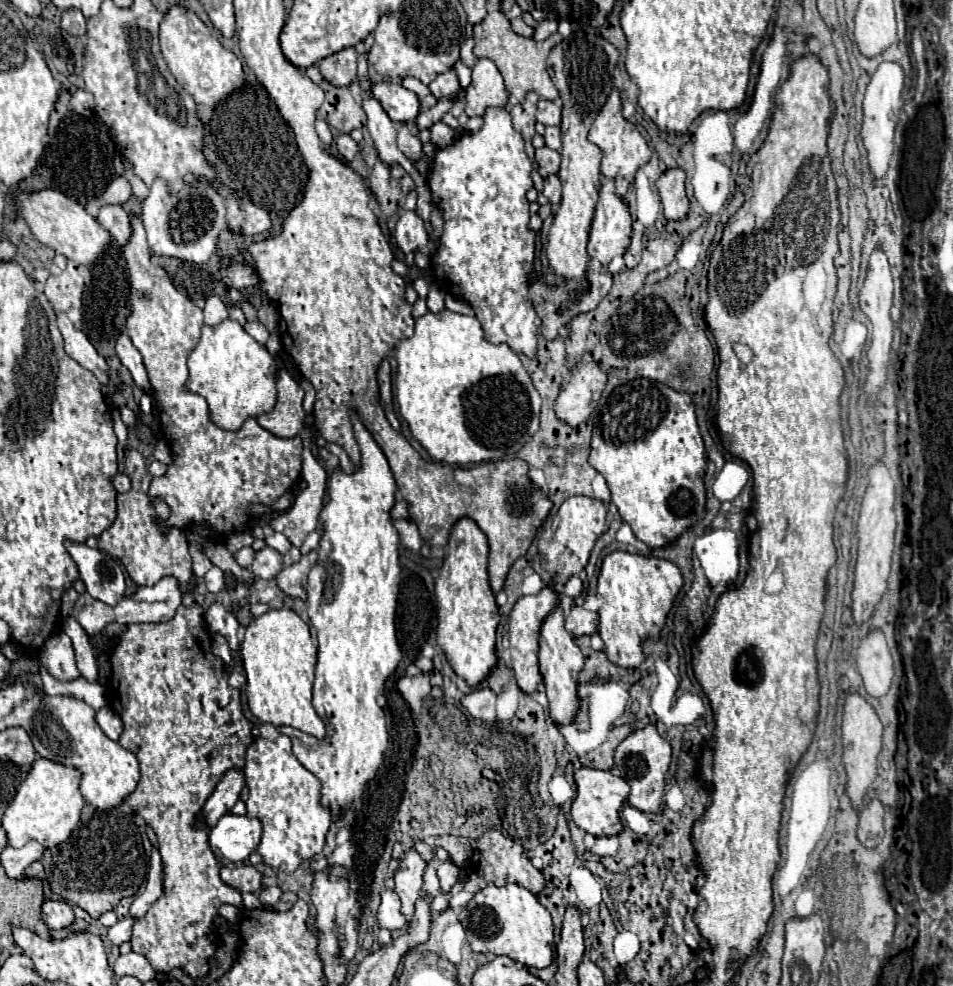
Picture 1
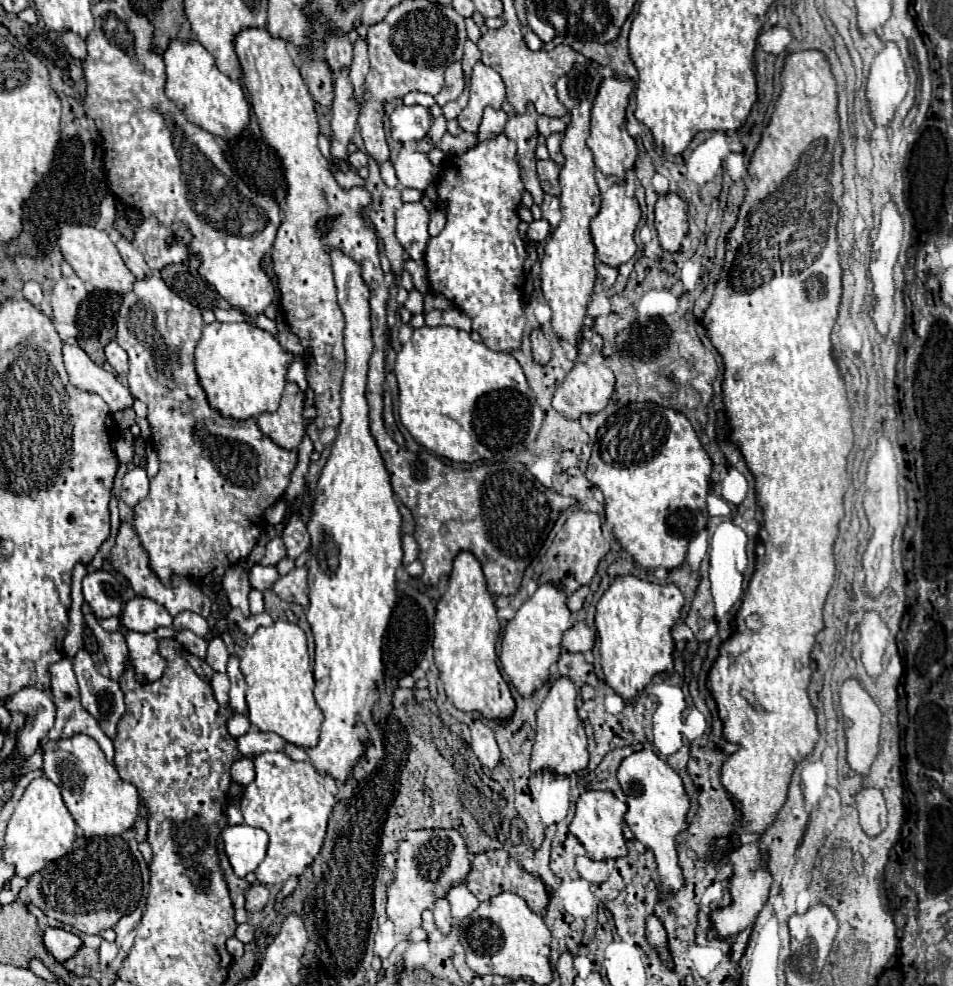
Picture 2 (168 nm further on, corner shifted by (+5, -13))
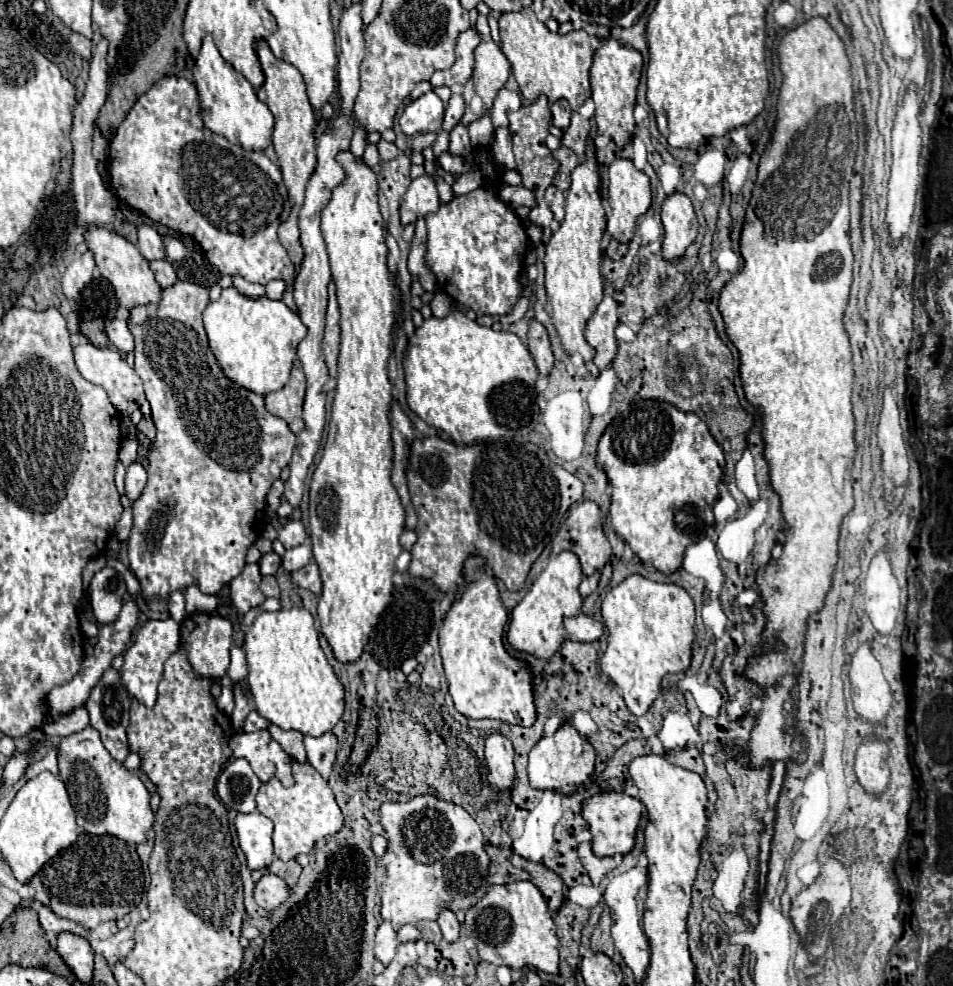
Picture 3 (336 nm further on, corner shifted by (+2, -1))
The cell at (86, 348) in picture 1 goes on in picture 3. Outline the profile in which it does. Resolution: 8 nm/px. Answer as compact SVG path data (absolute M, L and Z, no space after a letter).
M90 342L86 344L78 344L74 348L74 358L76 358L76 366L80 370L80 374L92 382L92 384L98 384L106 390L110 402L116 406L116 410L124 416L130 416L134 410L140 408L140 396L144 392L142 388L142 380L140 376L136 374L136 370L122 358L122 354L114 348L114 346L106 346L106 348L96 348L92 346Z

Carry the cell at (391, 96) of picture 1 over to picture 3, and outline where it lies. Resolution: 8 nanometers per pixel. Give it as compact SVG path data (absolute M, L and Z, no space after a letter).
M426 92L404 108L400 116L400 128L408 136L418 132L438 132L442 128L442 118L444 102L434 92Z

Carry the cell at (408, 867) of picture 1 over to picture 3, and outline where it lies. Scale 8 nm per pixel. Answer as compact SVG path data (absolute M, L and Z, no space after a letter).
M434 794L412 796L408 802L384 802L380 806L380 822L390 842L378 866L384 868L382 880L382 920L388 920L398 932L404 924L418 924L420 920L438 920L444 908L452 912L468 910L478 904L488 892L488 866L490 858L484 850L484 836L476 820L458 804L442 800Z

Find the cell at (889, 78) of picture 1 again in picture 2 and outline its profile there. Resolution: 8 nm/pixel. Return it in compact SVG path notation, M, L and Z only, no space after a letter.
M889 42L873 60L867 78L869 116L877 128L887 128L895 110L903 102L909 88L903 58L893 42Z

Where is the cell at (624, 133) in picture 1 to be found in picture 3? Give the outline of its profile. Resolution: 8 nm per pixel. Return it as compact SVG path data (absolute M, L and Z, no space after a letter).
M616 38L602 40L600 48L594 54L592 66L590 66L590 84L592 84L592 100L596 104L596 126L598 134L610 136L620 148L630 140L634 132L634 102L636 102L636 90L640 84L640 72L644 68L642 54L634 48L628 48L620 44Z

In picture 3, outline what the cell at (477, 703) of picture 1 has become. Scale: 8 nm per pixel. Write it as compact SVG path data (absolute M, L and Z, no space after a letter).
M490 734L486 738L486 768L488 768L488 786L494 792L506 792L514 786L516 782L516 770L514 770L514 748L508 738L502 734Z

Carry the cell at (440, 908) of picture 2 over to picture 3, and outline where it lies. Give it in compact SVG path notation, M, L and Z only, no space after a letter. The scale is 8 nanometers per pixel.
M442 910L440 918L438 918L438 926L440 926L442 936L444 936L446 942L456 942L458 940L460 922L456 920L456 914L452 914L450 910Z

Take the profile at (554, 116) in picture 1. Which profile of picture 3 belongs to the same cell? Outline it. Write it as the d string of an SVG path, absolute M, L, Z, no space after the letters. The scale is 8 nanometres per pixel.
M558 100L550 108L552 108L552 116L554 116L552 124L566 130L568 124L570 124L570 116L572 116L572 108L570 108L568 100Z

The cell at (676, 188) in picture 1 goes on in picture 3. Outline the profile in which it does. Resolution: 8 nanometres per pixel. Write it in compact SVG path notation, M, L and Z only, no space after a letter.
M676 192L666 198L662 206L662 224L664 224L662 256L670 262L682 258L686 248L696 240L698 234L698 220L688 196Z

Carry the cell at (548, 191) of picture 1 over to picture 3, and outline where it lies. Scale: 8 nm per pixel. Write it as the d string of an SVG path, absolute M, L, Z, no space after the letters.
M550 186L546 190L546 202L548 202L550 210L554 212L554 218L558 222L562 222L564 220L564 194L556 186Z

